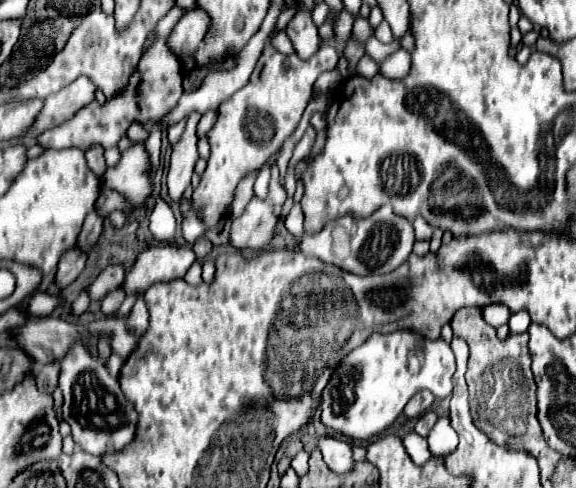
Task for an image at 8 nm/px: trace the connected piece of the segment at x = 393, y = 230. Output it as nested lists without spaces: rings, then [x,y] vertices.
[[[384,205],[378,211],[374,211],[368,219],[356,221],[352,217],[342,217],[328,223],[320,233],[302,235],[298,251],[304,255],[318,257],[320,261],[336,265],[354,275],[386,275],[408,259],[408,255],[412,253],[412,245],[412,223],[404,217],[394,215],[390,205]]]

